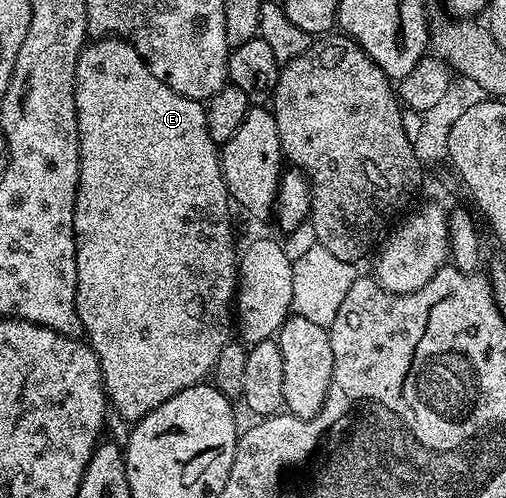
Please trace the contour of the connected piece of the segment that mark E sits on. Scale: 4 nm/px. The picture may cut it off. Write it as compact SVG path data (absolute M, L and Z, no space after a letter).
M100 37L97 43L89 42L80 51L80 56L76 59L76 88L74 89L74 101L76 102L76 125L78 131L78 141L80 142L80 180L76 189L76 204L74 205L74 233L76 234L76 312L80 318L80 325L83 334L86 336L86 342L91 347L93 353L98 357L100 362L100 372L104 378L104 389L108 396L108 401L113 412L116 411L124 419L129 419L129 424L134 425L146 413L158 409L174 393L182 393L182 389L190 389L196 383L205 382L211 376L212 366L218 361L218 353L230 342L230 336L234 331L234 300L237 292L237 268L238 268L238 251L232 248L232 219L228 216L228 207L230 208L230 196L228 186L224 184L224 174L220 168L221 148L210 137L210 129L206 125L206 113L204 112L205 104L198 99L182 97L182 93L174 93L170 85L158 81L154 73L142 61L142 57L132 47L127 39L119 37Z

